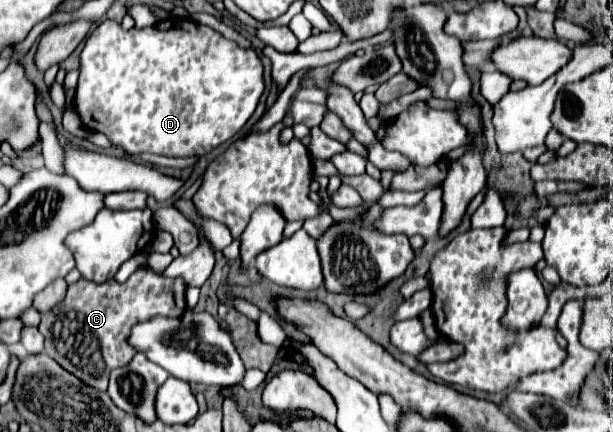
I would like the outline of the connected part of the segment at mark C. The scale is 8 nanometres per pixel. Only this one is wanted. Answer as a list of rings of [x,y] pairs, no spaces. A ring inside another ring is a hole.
[[[140,267],[128,277],[126,283],[110,279],[98,285],[78,279],[68,285],[66,297],[58,305],[42,313],[38,329],[44,335],[44,353],[86,385],[106,391],[110,371],[126,365],[136,353],[126,341],[128,329],[136,321],[146,321],[152,315],[180,317],[186,309],[184,293],[186,285],[182,277],[164,277],[150,267]]]

